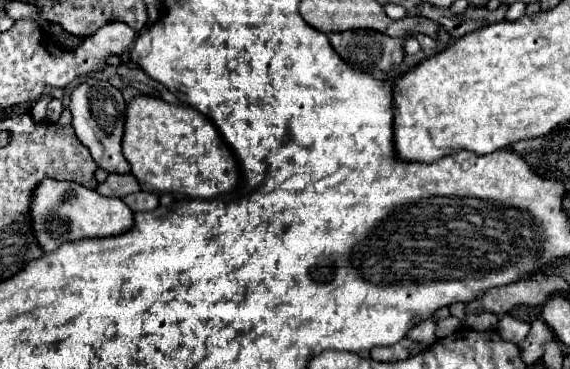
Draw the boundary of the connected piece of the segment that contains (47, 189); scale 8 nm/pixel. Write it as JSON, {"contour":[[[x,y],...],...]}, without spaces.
{"contour":[[[43,179],[37,183],[35,191],[31,193],[31,227],[39,247],[45,253],[55,251],[61,243],[79,241],[89,237],[111,237],[131,229],[133,225],[133,211],[117,197],[103,197],[93,189],[85,189],[79,183],[57,181],[57,179]]]}

